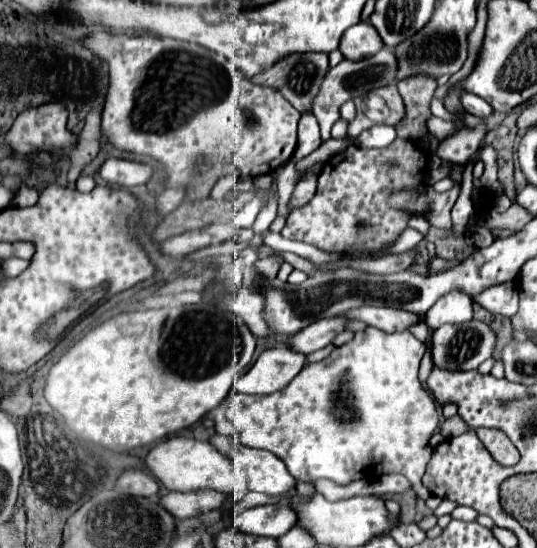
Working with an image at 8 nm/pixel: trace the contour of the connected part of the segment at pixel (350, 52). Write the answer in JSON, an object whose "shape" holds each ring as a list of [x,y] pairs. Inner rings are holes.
{"shape":[[[360,21],[358,25],[352,25],[352,29],[348,29],[348,33],[344,33],[344,37],[340,39],[342,55],[352,61],[372,57],[382,47],[384,43],[380,41],[380,35],[376,33],[376,29],[372,29],[372,23],[364,23],[364,21]]]}

